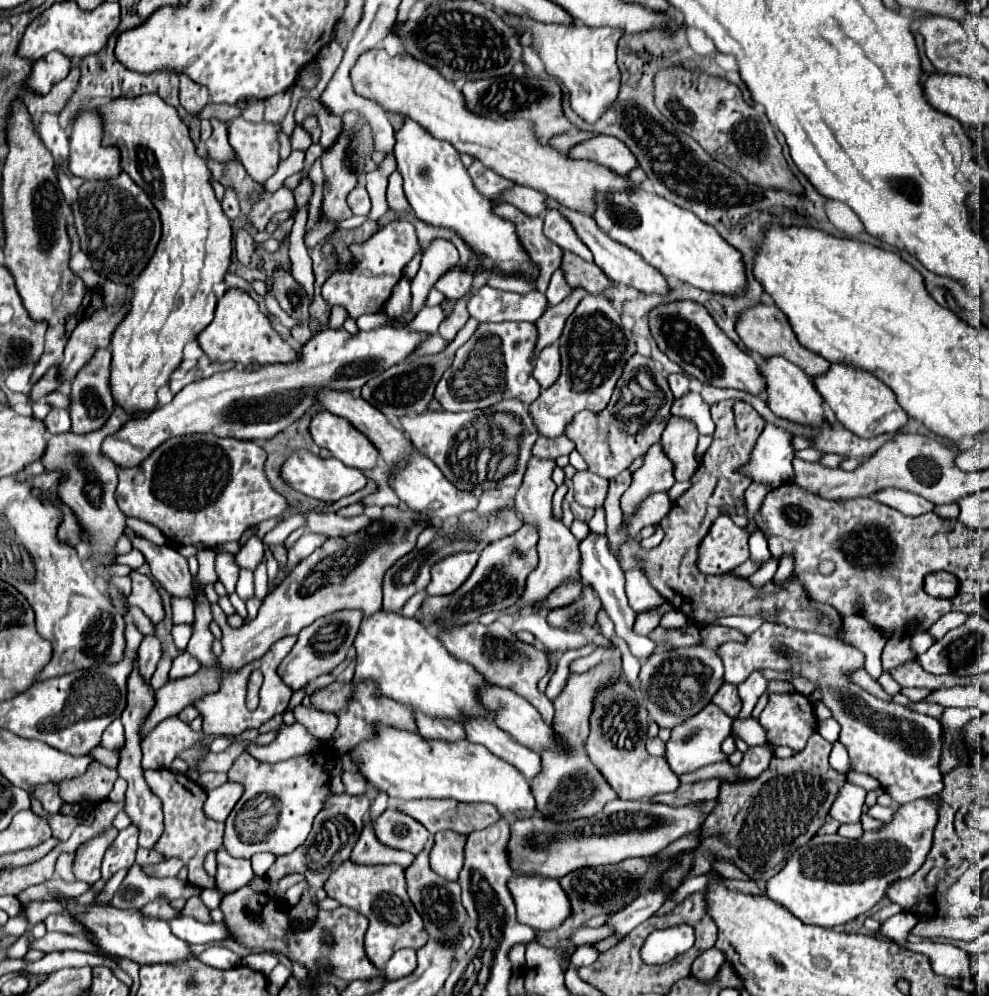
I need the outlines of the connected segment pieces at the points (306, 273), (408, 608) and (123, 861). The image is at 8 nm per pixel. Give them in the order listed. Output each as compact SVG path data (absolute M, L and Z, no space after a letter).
M308 206L298 210L298 214L294 216L294 226L292 226L292 236L290 236L290 262L292 262L292 276L298 280L300 286L304 286L304 290L308 292L312 300L314 272L312 272L312 258L304 244L306 216L308 216Z
M420 592L412 596L404 605L404 607L401 610L401 614L406 617L414 617L419 611L420 606L422 605L422 602L424 601L424 598L426 598L427 593Z
M128 826L118 832L114 846L106 850L106 856L102 860L102 880L110 880L118 870L130 868L134 864L134 854L138 848L138 828Z

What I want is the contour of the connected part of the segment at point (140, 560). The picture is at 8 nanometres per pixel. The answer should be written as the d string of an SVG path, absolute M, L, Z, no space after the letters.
M132 550L132 552L126 554L126 556L116 556L116 564L126 564L126 566L130 566L132 570L138 570L138 568L144 564L144 556L142 556L138 550Z

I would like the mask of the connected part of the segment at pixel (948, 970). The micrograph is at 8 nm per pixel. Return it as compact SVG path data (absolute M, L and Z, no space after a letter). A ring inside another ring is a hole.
M924 940L920 944L914 944L910 950L926 954L936 974L942 974L946 978L966 978L970 974L970 954L952 944L936 944L932 940Z

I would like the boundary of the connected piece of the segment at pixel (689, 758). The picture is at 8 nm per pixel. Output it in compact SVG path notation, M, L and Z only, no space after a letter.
M708 704L698 714L690 716L688 722L682 722L680 726L674 726L670 732L670 740L666 742L666 762L676 774L690 774L702 766L714 764L714 762L726 762L728 754L722 752L722 742L730 736L732 718L722 712L718 706Z

